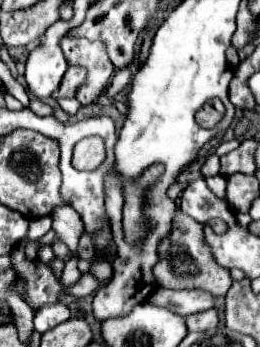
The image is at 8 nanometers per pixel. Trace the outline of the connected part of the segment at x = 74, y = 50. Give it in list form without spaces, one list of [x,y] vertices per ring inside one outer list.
[[[64,37],[60,45],[68,65],[86,69],[86,79],[78,87],[76,99],[82,105],[96,103],[98,97],[108,89],[114,75],[112,63],[108,57],[104,57],[104,49],[100,49],[100,45],[92,45],[92,41],[68,41],[68,37]]]

